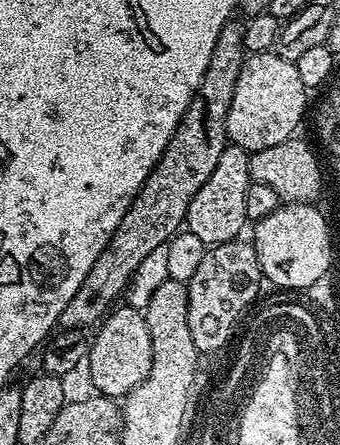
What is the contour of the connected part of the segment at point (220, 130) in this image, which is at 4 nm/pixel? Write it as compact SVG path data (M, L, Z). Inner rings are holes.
M228 21L221 31L217 47L213 51L213 59L209 59L209 67L201 79L201 87L193 95L173 139L165 147L155 170L144 183L143 190L133 199L125 219L121 219L117 231L109 239L105 251L101 251L97 263L89 267L89 275L85 275L85 283L81 283L77 295L69 299L69 307L61 311L58 323L60 330L87 331L87 328L90 330L98 326L116 302L126 294L127 285L137 267L141 267L141 262L152 251L164 248L180 232L187 220L189 203L193 203L193 195L197 195L197 191L205 187L205 179L213 175L213 167L217 167L221 151L225 151L229 144L227 116L233 103L233 91L237 87L237 75L241 75L245 60L244 26L237 21Z

